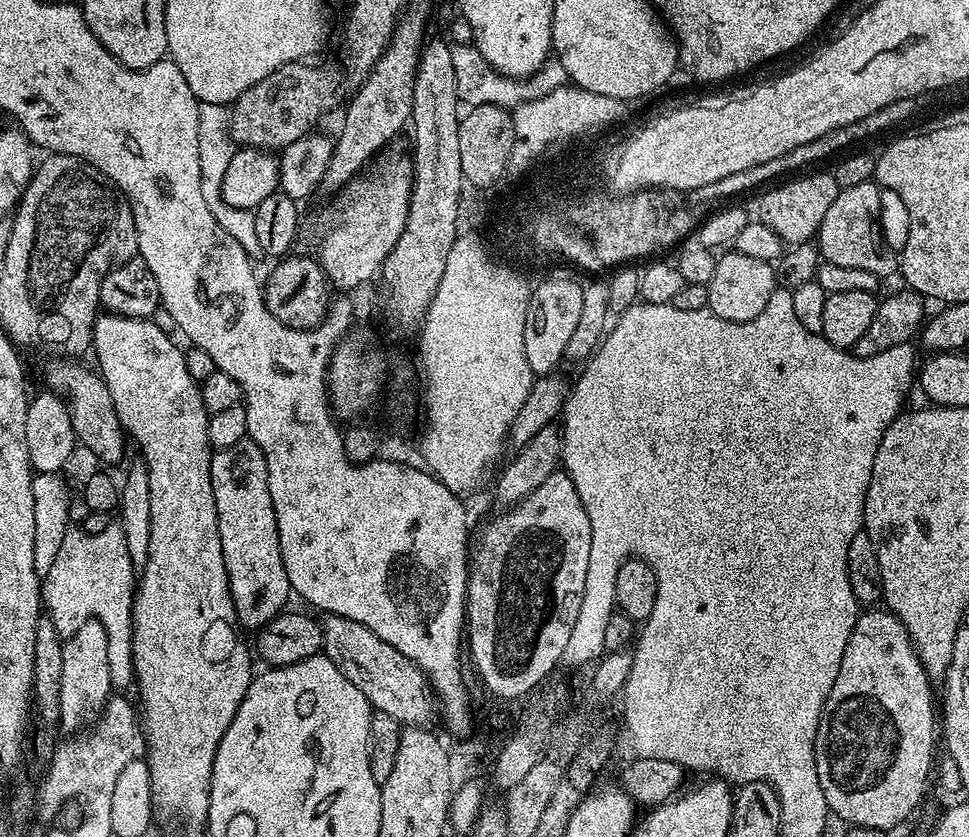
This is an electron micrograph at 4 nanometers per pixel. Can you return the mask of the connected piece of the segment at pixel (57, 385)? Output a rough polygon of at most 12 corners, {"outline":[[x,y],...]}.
{"outline":[[52,358],[74,434],[104,464],[124,456],[126,433],[99,371]]}

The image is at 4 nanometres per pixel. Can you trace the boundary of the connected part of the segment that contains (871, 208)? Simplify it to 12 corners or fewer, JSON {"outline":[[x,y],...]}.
{"outline":[[880,185],[840,189],[818,233],[827,263],[887,278]]}

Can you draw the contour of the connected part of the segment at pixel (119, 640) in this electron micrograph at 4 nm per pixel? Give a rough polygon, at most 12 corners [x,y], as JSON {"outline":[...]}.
{"outline":[[70,530],[42,578],[61,638],[106,630],[113,689],[134,684],[138,569],[126,534]]}

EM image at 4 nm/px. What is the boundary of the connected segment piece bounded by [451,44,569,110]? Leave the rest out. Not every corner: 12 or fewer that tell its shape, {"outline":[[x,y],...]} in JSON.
{"outline":[[474,44],[453,45],[457,96],[511,110],[569,81],[555,56],[532,76],[503,76]]}

